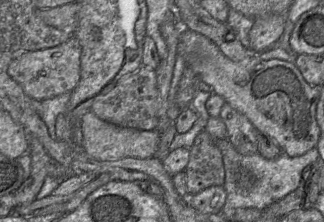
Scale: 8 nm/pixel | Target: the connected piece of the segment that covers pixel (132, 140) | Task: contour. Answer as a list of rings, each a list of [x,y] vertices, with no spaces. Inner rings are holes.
[[[86,113],[80,120],[83,135],[83,152],[98,161],[118,160],[122,158],[146,159],[155,156],[160,142],[156,130],[146,131],[130,127],[121,127],[101,120],[94,113]]]

